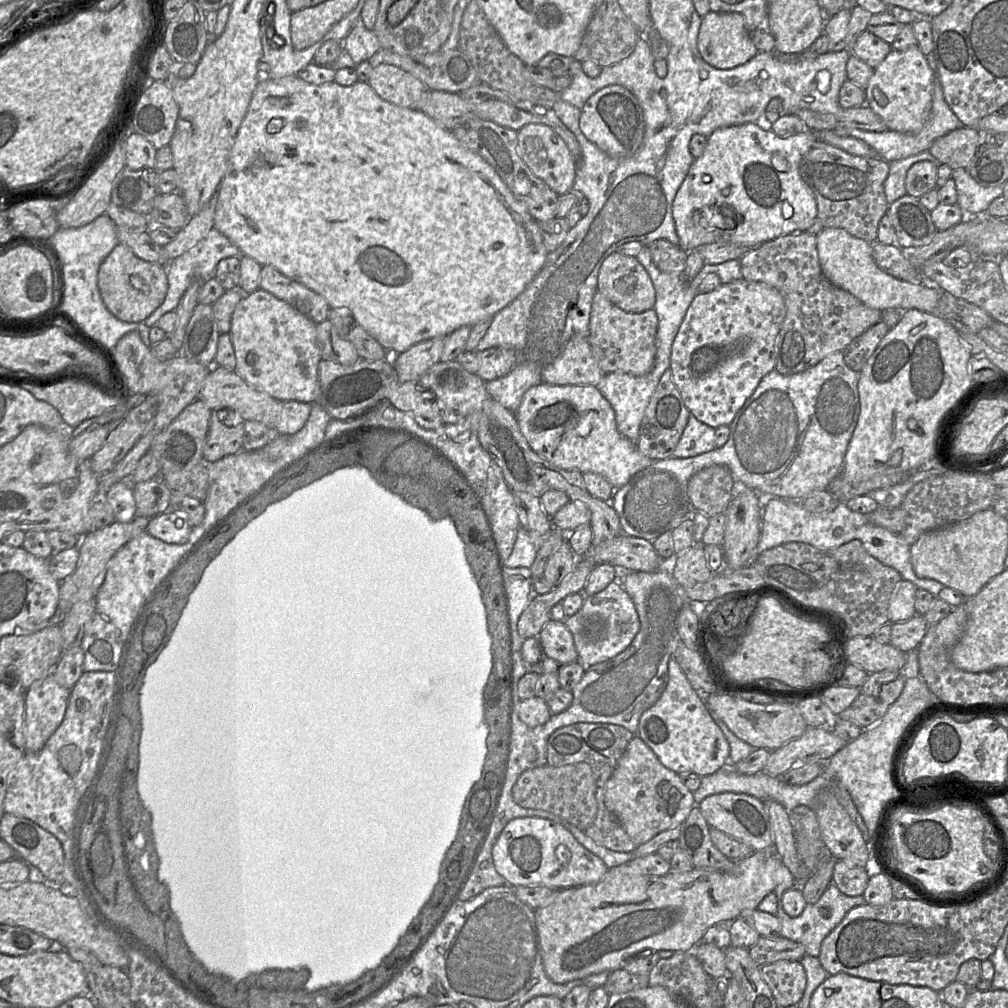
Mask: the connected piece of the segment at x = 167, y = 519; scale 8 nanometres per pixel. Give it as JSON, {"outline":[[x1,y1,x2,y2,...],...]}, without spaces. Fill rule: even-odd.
{"outline":[[170,510,150,518,146,528,151,536,173,544,186,542,191,531,186,517]]}

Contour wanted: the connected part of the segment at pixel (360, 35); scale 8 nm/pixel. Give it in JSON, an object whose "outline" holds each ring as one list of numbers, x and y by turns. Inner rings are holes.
{"outline":[[359,19,344,38,343,49,358,65,363,61,372,61,381,46,373,30,367,29]]}

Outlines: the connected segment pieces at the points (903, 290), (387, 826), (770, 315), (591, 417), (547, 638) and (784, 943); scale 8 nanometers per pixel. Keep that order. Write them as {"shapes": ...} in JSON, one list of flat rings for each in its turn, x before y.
{"shapes":[[[824,228,817,235,818,257,824,276,871,309,881,312,917,309,934,314,943,291,928,282,913,284,887,274,877,266,872,246,873,243,854,237,842,228]],[[363,467,339,469,269,506,223,548,205,569,200,583,190,595,168,645,148,668,140,698,142,736,138,788,144,804,152,814,160,858,159,878,169,889,170,907,179,921,186,944,207,969,240,980,249,974,268,968,307,967,310,970,310,979,306,983,306,989,313,991,333,983,351,982,365,971,379,965,383,957,392,951,399,937,405,933,408,925,428,900,438,881,439,868,445,851,456,835,466,795,481,775,488,733,483,720,482,693,490,669,490,639,481,593,467,563,464,545,453,521,449,518,431,520,423,510,413,507,379,484]],[[744,278,721,284,709,293,697,293,675,337,670,367,682,399,696,419,714,429,729,426,761,379,775,369,776,339,785,318,781,293,772,286]],[[538,384,525,392,515,416,529,446,539,456,562,469,600,474,615,489,657,461,642,454,637,443,619,432,614,409,596,386]],[[550,620,539,634,543,656,555,660,558,664,570,664,578,661,572,633,564,621]],[[782,936,776,938,761,937,749,948,749,954,759,966,781,960,800,961,805,955,805,946]]]}

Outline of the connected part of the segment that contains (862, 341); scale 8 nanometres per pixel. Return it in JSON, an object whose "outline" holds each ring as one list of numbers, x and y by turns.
{"outline":[[880,320,855,338,842,354,848,368,859,373,890,329]]}

